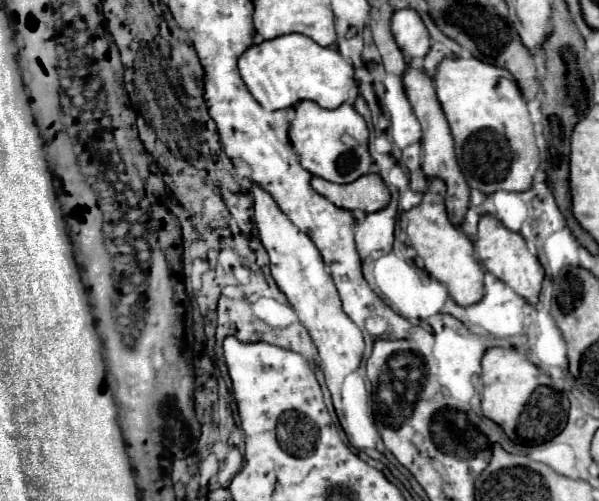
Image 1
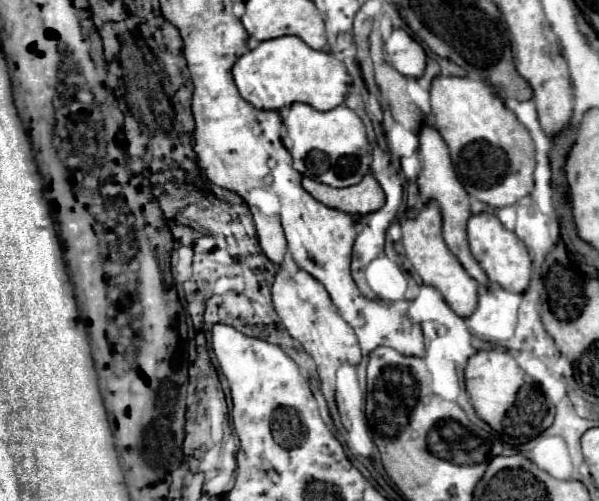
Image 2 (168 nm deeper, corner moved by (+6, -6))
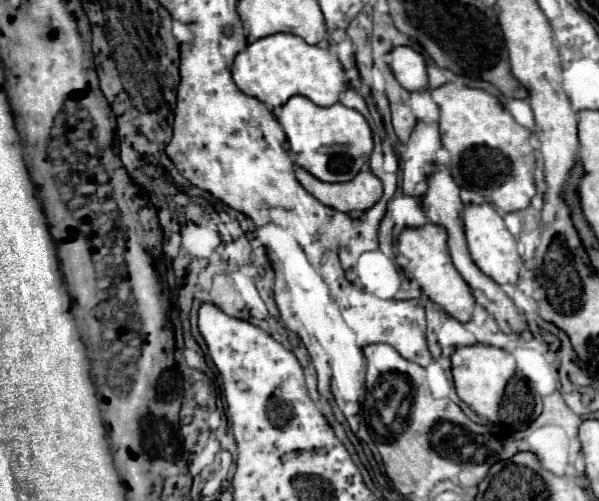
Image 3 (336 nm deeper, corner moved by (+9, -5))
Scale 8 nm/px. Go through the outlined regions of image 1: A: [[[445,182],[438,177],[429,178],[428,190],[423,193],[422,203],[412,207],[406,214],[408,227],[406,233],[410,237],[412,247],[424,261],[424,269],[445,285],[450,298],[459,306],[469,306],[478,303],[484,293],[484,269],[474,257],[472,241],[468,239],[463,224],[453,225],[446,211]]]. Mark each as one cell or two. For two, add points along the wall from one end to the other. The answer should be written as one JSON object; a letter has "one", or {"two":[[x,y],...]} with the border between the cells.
{"A":"one"}

